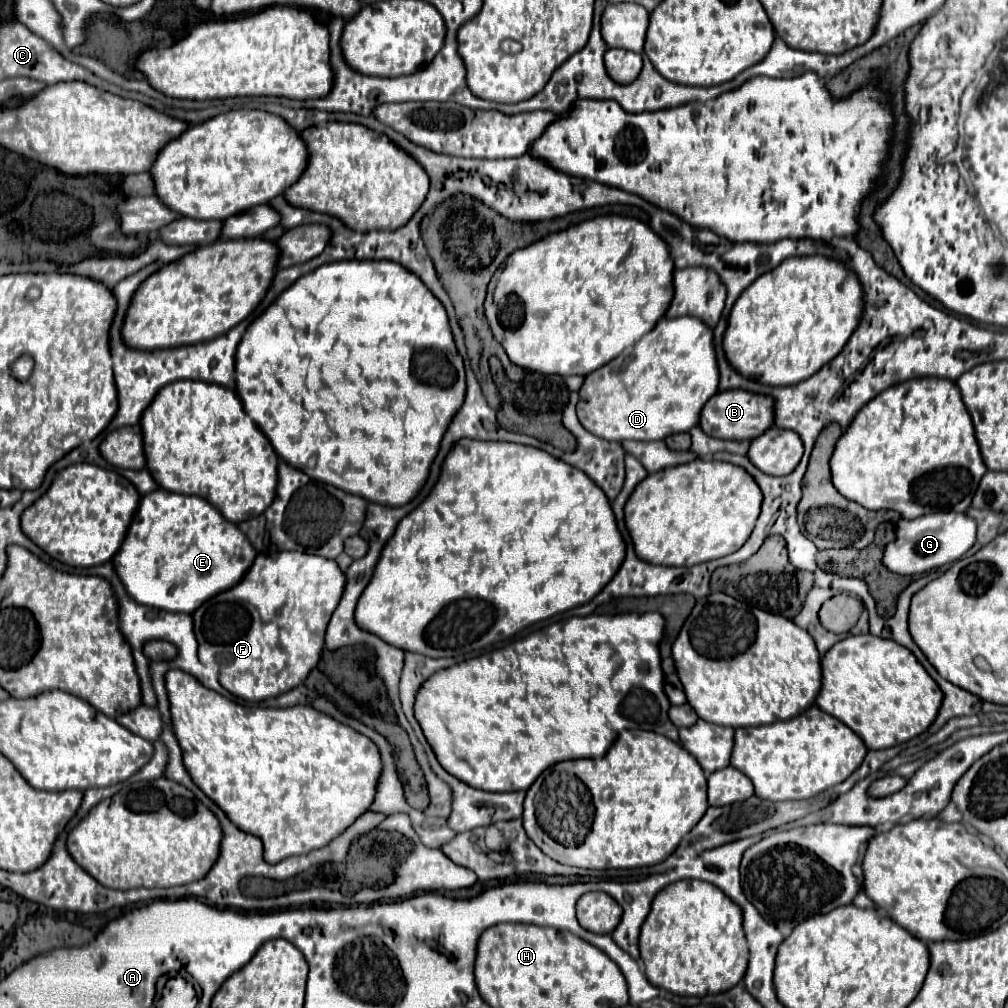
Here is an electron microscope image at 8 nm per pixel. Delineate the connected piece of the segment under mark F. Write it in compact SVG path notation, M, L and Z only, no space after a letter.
M297 551L258 553L241 582L209 598L193 612L195 638L199 640L199 660L217 670L219 684L223 684L227 692L247 702L261 702L297 688L319 662L325 630L341 600L343 586L345 576L335 560Z

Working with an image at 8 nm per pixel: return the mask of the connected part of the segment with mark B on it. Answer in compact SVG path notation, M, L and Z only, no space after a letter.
M725 390L717 392L707 400L699 414L699 428L713 438L723 440L753 440L773 426L773 400L769 396L753 394L747 390Z

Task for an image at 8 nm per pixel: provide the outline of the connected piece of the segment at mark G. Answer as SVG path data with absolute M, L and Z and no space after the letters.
M955 512L925 514L915 520L897 522L897 538L889 542L883 552L883 566L895 574L921 574L931 568L959 560L975 544L975 520Z

